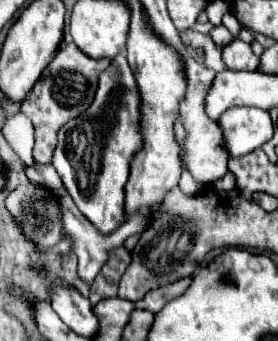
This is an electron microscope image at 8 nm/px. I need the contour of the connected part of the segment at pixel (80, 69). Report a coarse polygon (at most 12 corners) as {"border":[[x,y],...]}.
{"border":[[60,46],[22,102],[34,160],[50,164],[58,130],[94,100],[110,60]]}

